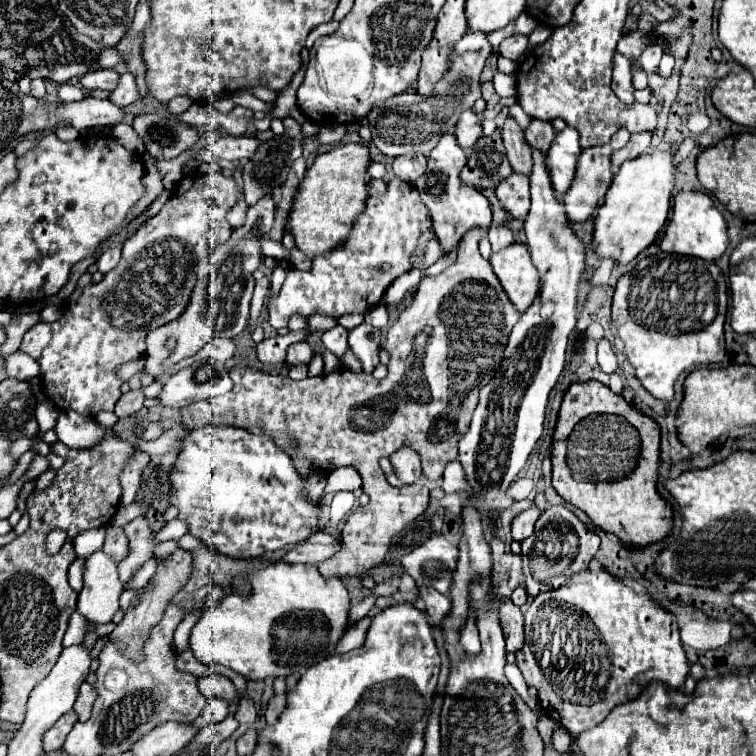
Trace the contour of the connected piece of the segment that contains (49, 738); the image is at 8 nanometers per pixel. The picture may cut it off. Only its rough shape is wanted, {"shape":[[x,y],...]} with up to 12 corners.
{"shape":[[66,714],[42,736],[44,750],[56,752],[64,744],[78,716]]}

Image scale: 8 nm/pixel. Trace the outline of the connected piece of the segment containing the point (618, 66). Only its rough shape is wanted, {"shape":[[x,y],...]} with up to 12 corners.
{"shape":[[614,54],[612,90],[634,104],[630,60]]}

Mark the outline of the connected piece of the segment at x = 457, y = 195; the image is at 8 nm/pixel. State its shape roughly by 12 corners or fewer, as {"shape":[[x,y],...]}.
{"shape":[[454,134],[430,152],[416,180],[444,252],[492,206],[460,180],[466,154]]}

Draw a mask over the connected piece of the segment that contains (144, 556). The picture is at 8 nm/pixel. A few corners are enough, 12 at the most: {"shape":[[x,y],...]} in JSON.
{"shape":[[144,516],[124,526],[130,540],[120,562],[120,582],[126,586],[142,564],[154,558],[156,532]]}

